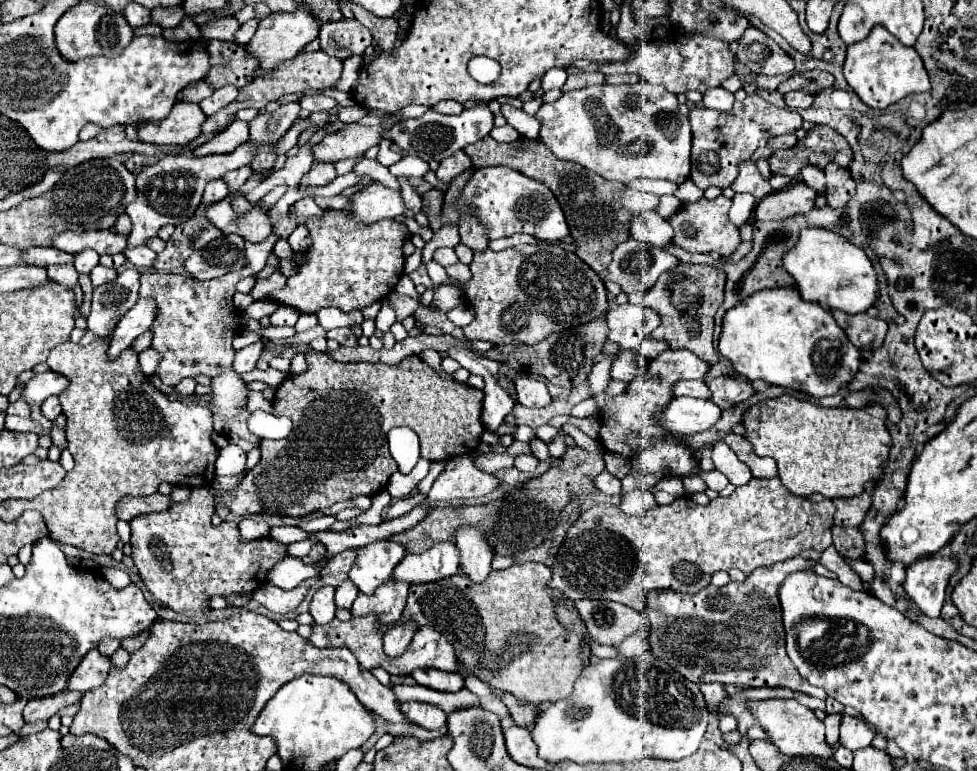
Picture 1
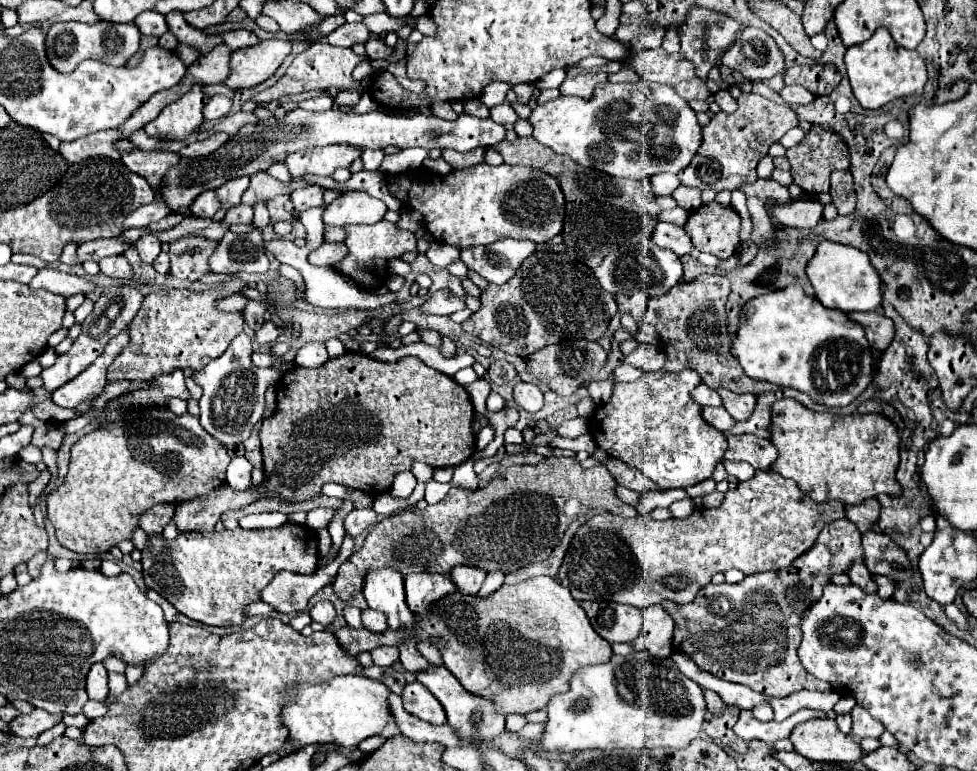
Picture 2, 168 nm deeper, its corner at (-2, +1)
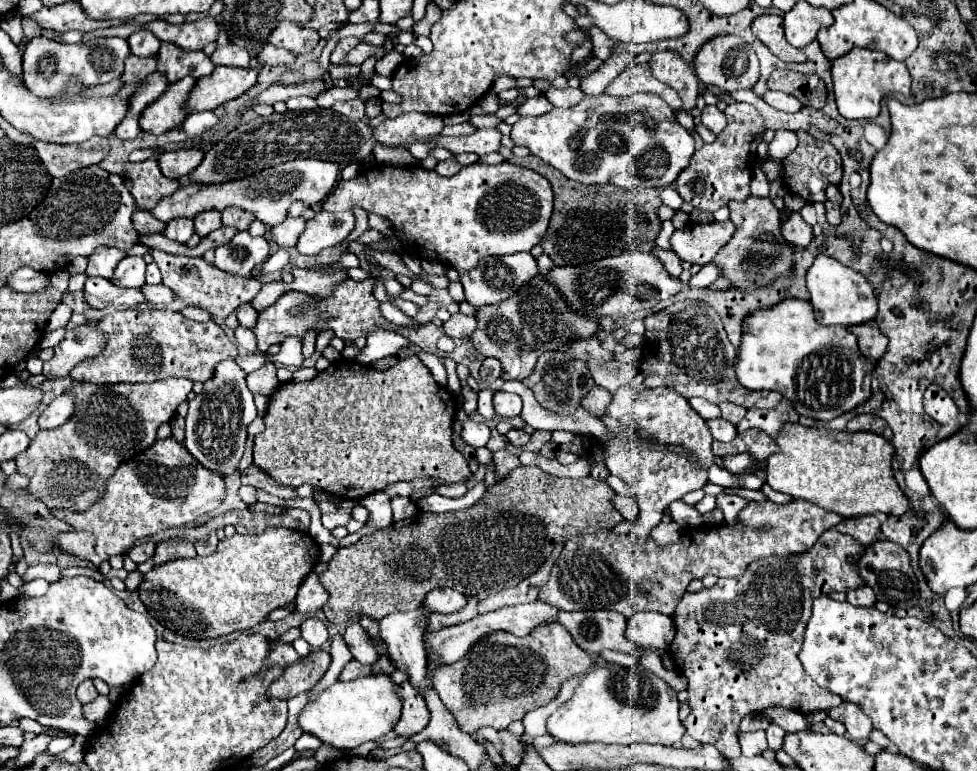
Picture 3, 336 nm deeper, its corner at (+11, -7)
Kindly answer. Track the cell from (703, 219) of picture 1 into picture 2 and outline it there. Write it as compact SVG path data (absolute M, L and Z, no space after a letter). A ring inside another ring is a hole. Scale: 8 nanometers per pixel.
M709 202L689 214L685 232L699 252L729 258L739 244L739 216L731 206Z

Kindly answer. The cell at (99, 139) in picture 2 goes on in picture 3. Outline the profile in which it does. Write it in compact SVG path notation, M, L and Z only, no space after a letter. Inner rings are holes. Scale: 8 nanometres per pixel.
M100 136L82 144L50 144L34 140L30 146L52 176L66 176L78 168L98 164L108 154L108 140Z

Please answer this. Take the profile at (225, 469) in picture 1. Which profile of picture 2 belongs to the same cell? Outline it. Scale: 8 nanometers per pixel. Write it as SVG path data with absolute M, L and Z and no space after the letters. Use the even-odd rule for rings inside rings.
M233 456L233 460L227 466L227 484L235 490L243 490L251 484L251 462L245 460L245 456Z

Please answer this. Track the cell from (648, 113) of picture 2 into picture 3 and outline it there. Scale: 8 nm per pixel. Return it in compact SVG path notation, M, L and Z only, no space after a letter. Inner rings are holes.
M634 94L628 98L594 96L584 98L572 108L554 108L552 112L532 118L522 116L514 126L510 138L518 146L526 146L534 156L546 164L558 168L566 178L580 184L614 184L622 188L664 188L670 186L676 176L690 164L694 154L694 138L676 120L676 114L656 94Z

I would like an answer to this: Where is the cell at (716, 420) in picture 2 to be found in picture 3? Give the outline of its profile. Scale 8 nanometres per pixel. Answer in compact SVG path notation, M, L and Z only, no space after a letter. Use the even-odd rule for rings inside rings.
M724 418L708 420L708 428L712 432L712 438L720 440L720 442L730 442L736 436L736 426L728 424L728 420L724 420Z

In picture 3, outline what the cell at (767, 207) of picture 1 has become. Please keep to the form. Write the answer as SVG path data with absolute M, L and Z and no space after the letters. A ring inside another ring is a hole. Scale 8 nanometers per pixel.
M790 214L788 220L782 222L782 236L786 238L786 242L802 248L808 246L810 240L814 238L812 226L808 226L800 214Z

